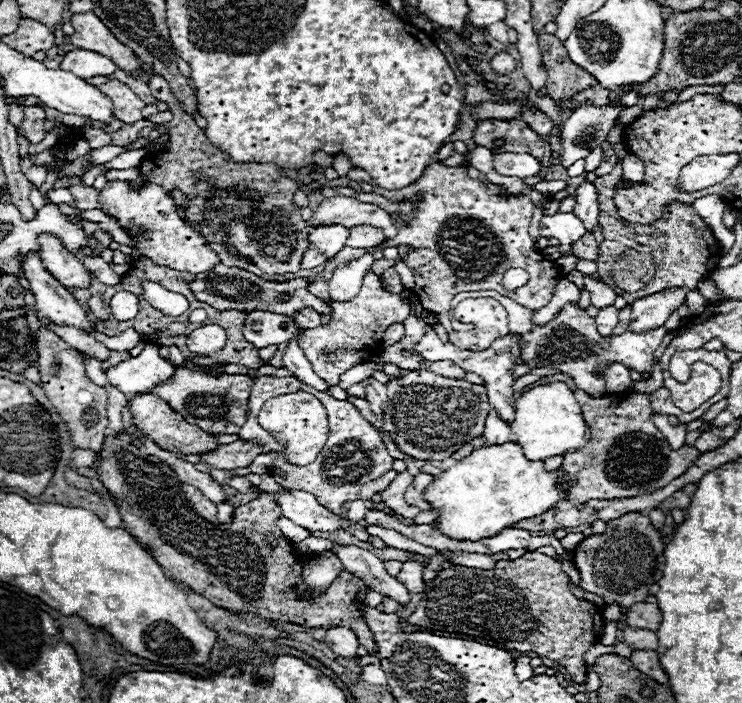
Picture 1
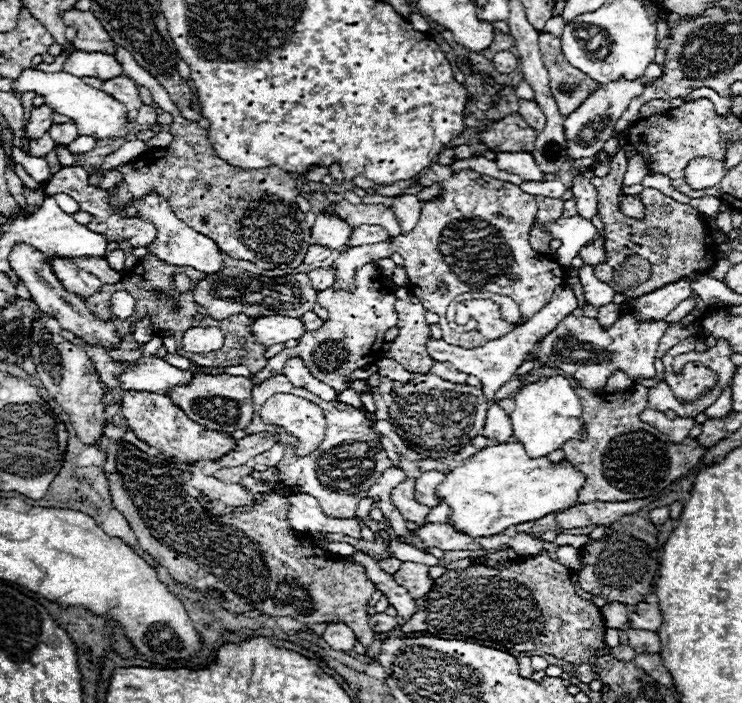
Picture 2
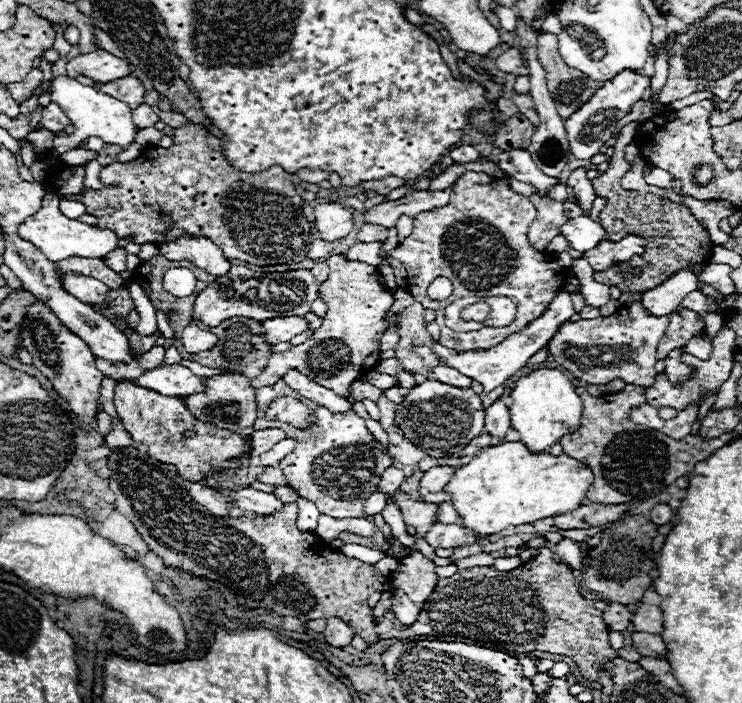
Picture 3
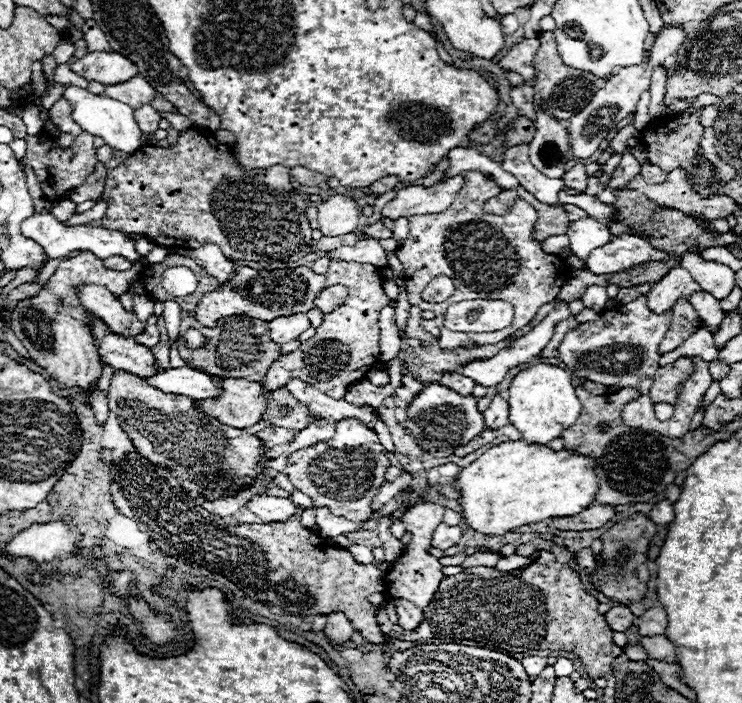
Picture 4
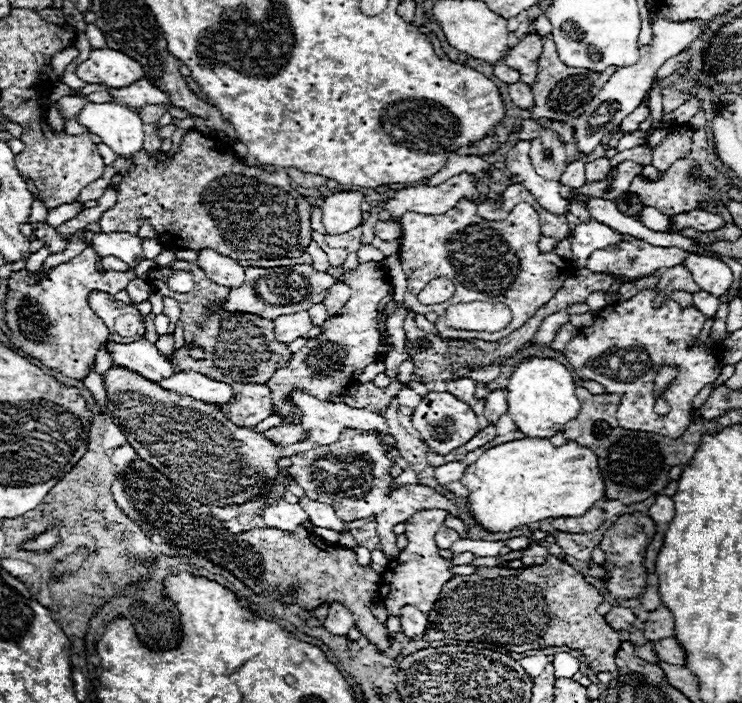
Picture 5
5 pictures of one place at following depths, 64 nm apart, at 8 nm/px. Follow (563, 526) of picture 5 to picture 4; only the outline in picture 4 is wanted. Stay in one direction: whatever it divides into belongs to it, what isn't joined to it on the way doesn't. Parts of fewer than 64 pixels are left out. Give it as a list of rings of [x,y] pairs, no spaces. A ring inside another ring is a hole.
[[[590,504],[586,510],[582,510],[576,516],[562,516],[554,518],[554,526],[558,530],[592,530],[604,526],[612,516],[616,514],[614,506],[602,506],[602,504]]]

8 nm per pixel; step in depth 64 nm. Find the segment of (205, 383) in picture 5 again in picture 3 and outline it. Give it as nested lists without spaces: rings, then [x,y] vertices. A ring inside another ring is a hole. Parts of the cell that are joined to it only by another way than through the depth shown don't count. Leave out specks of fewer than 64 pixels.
[[[164,364],[152,370],[144,370],[142,376],[136,378],[136,384],[142,388],[156,390],[164,396],[180,396],[194,394],[196,390],[200,390],[200,386],[204,386],[202,380],[202,376],[192,374],[186,366]]]

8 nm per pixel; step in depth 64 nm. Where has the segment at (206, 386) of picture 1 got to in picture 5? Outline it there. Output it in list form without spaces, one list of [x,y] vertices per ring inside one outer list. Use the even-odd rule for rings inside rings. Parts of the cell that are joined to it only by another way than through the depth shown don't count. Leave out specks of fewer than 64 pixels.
[[[234,382],[230,386],[236,396],[228,404],[220,404],[220,410],[228,416],[230,422],[250,428],[272,414],[272,396],[268,386],[254,382]]]

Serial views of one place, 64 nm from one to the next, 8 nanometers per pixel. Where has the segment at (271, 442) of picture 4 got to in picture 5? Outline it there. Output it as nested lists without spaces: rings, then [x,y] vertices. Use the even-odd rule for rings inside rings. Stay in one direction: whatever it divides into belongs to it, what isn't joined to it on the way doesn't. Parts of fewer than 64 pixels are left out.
[[[274,426],[266,432],[262,432],[272,444],[276,446],[288,446],[288,444],[294,444],[294,442],[300,442],[304,438],[304,430],[302,426]]]

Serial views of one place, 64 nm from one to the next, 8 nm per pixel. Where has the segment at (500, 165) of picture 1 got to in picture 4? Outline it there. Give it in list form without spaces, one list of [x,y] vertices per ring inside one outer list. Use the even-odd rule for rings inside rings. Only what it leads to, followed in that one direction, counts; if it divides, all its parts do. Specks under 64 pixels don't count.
[[[512,146],[502,154],[502,168],[516,176],[516,180],[534,194],[540,202],[558,204],[558,192],[564,188],[562,178],[548,178],[528,158],[528,146]]]

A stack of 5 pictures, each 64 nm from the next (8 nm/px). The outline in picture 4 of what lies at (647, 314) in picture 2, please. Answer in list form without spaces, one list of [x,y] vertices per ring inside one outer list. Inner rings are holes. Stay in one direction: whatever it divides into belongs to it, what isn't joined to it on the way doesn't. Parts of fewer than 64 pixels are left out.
[[[672,268],[662,282],[658,282],[648,294],[648,307],[654,314],[662,314],[670,310],[678,298],[686,298],[692,292],[698,292],[700,284],[692,278],[692,274],[684,268]]]

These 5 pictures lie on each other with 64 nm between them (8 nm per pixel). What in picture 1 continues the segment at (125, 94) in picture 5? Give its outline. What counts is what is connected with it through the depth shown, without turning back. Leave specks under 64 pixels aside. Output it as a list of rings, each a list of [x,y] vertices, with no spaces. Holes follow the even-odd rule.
[[[110,80],[100,86],[100,92],[112,100],[116,118],[120,118],[128,124],[138,122],[142,118],[142,108],[146,104],[126,84],[122,84],[118,80]]]

